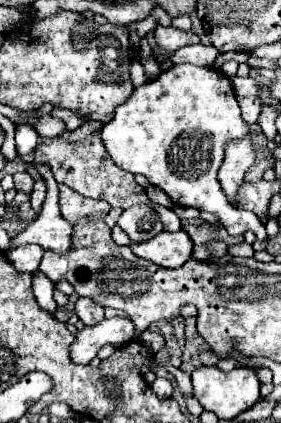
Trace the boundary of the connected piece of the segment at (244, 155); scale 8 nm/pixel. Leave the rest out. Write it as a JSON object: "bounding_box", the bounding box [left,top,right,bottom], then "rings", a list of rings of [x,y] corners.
{"bounding_box":[218,123,260,203],"rings":[[[254,123],[250,125],[250,135],[238,139],[238,141],[228,141],[226,143],[226,157],[224,157],[224,163],[218,171],[218,179],[220,179],[220,185],[226,193],[226,197],[230,199],[230,203],[234,201],[236,197],[236,191],[238,191],[238,185],[244,183],[244,173],[250,169],[250,165],[254,163],[254,143],[252,143],[252,135],[260,133],[260,125]]]}

